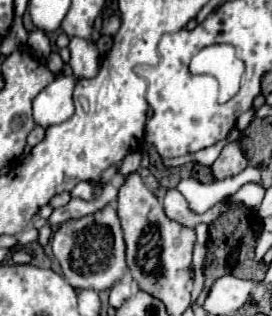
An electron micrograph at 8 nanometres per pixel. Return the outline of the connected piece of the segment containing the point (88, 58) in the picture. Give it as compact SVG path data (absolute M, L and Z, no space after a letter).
M74 37L70 41L70 65L74 69L74 79L90 79L98 73L100 57L96 43L84 41L80 37Z

